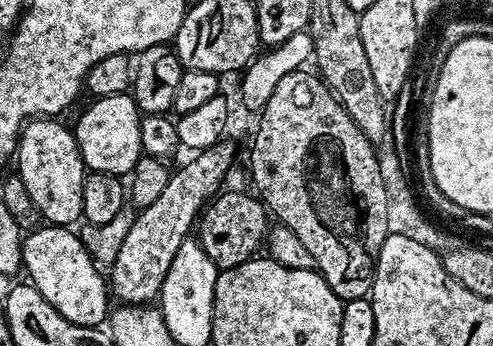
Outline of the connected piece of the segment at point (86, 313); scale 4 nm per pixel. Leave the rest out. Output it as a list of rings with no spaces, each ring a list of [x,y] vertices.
[[[47,223],[33,229],[23,238],[22,269],[24,273],[28,272],[27,280],[42,295],[42,299],[46,299],[46,303],[50,303],[50,307],[54,307],[54,311],[58,311],[58,315],[70,319],[70,323],[78,323],[82,327],[94,329],[103,326],[109,320],[109,282],[106,280],[105,274],[104,277],[100,274],[102,272],[101,266],[92,260],[87,248],[80,241],[79,232],[62,225]]]

